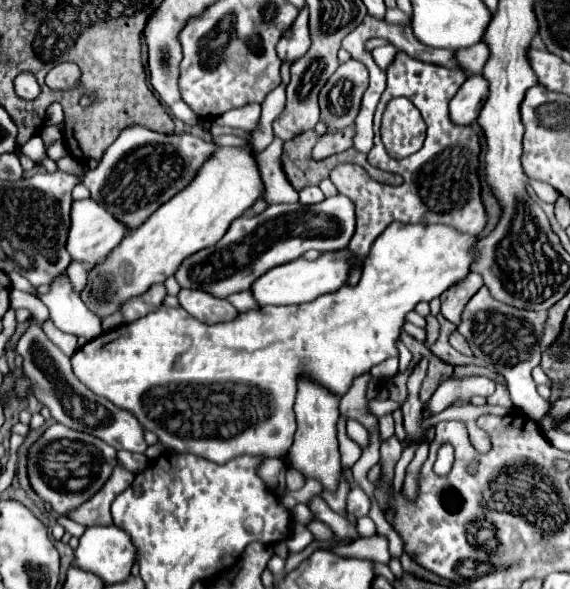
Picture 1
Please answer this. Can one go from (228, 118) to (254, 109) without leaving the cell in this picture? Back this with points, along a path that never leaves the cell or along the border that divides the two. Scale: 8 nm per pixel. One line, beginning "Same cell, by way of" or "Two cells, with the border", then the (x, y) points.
Same cell, by way of (241, 114)

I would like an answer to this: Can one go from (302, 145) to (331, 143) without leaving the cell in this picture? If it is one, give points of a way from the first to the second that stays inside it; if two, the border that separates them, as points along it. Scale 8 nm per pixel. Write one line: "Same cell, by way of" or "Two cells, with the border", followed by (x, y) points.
Two cells, with the border (314, 160), (311, 157), (311, 153), (314, 149), (314, 146), (318, 143), (318, 140), (321, 138), (321, 135)

